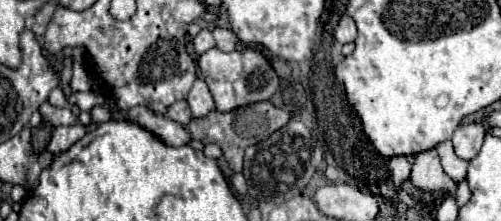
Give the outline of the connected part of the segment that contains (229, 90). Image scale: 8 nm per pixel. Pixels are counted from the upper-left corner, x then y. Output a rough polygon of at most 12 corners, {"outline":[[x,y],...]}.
{"outline":[[258,48],[198,58],[216,110],[270,100],[280,86]]}

